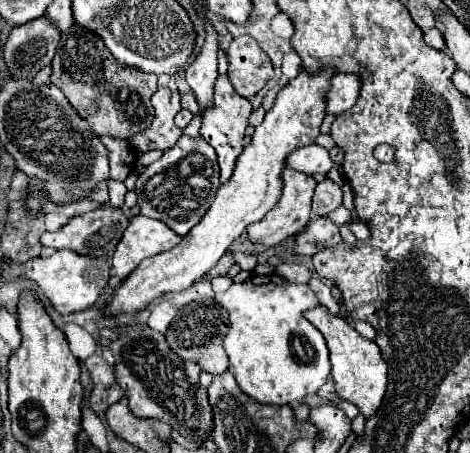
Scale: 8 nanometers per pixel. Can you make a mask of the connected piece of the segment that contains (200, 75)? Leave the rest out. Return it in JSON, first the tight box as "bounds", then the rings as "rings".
{"bounds":[186,26,218,112],"rings":[[[206,26],[208,38],[202,48],[202,54],[186,68],[186,82],[192,88],[196,102],[200,110],[204,112],[206,108],[212,108],[212,94],[214,94],[214,82],[218,78],[218,46],[216,46],[216,32],[212,26]]]}

